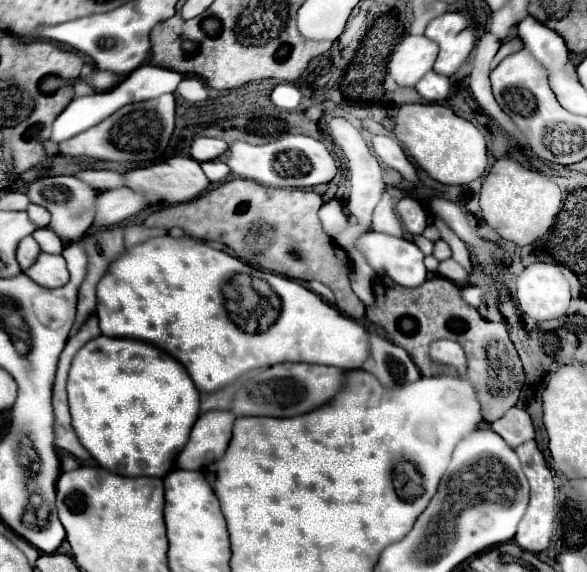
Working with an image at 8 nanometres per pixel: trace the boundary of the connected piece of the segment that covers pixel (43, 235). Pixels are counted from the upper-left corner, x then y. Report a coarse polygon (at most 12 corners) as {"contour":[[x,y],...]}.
{"contour":[[50,228],[32,234],[42,252],[60,254],[62,240]]}

